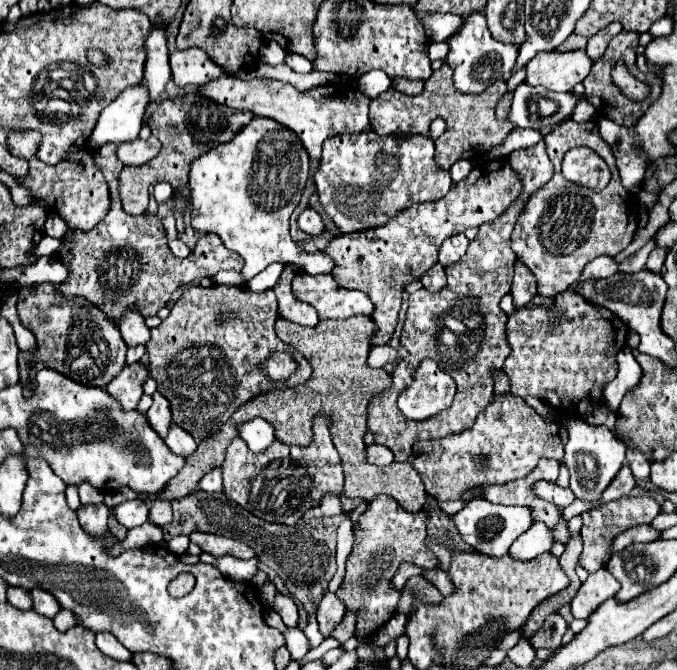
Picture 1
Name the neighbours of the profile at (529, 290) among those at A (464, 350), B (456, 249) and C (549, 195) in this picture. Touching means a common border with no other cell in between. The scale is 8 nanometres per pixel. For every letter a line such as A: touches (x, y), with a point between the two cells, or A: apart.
A: touches (513, 276)
B: apart
C: touches (531, 273)

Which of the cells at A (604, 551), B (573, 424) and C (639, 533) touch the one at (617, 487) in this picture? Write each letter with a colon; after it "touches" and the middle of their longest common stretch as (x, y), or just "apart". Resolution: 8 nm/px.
A: touches (615, 500)
B: touches (610, 483)
C: apart

